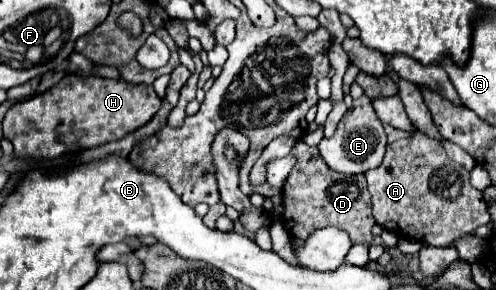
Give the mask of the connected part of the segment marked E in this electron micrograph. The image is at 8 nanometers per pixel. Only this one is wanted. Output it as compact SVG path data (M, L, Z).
M363 94L345 112L345 116L341 118L341 122L339 122L339 126L335 130L335 136L321 140L319 150L321 150L321 156L327 162L327 166L333 168L335 172L365 174L367 170L373 170L373 168L377 168L383 162L385 146L387 146L387 136L385 136L383 124L377 118L371 100Z

